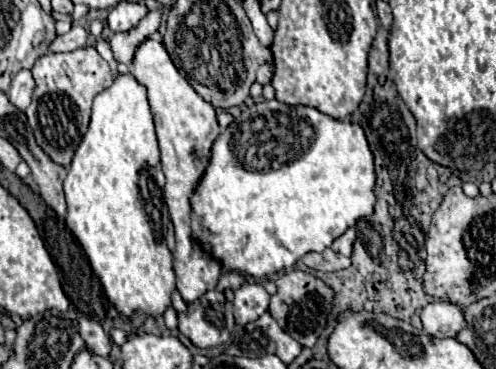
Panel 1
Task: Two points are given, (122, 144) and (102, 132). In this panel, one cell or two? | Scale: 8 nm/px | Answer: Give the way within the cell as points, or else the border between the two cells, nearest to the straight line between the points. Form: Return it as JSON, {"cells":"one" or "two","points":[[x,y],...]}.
{"cells":"one","points":[[112,136]]}

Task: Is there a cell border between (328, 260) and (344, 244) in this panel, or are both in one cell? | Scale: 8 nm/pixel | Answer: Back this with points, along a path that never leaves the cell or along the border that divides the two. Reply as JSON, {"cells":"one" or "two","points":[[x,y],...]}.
{"cells":"two","points":[[331,247],[335,252],[343,254],[343,256],[350,257]]}

